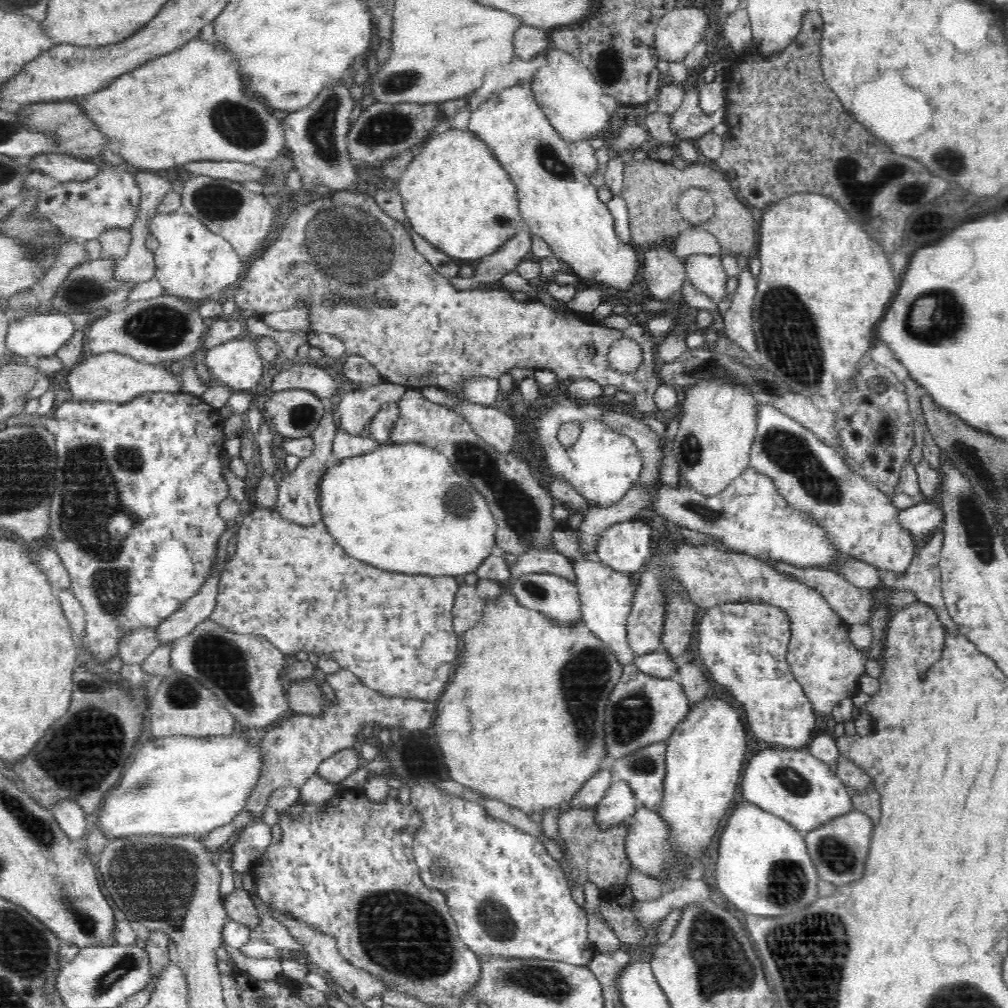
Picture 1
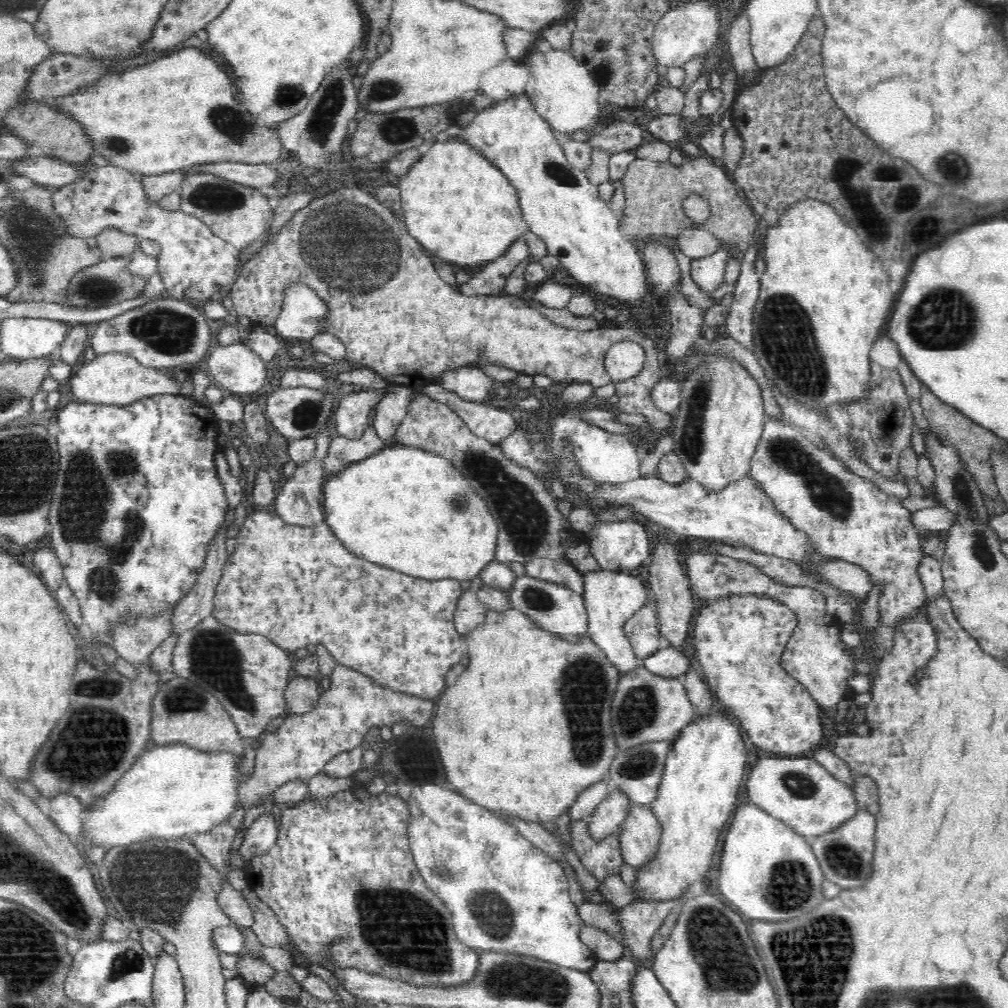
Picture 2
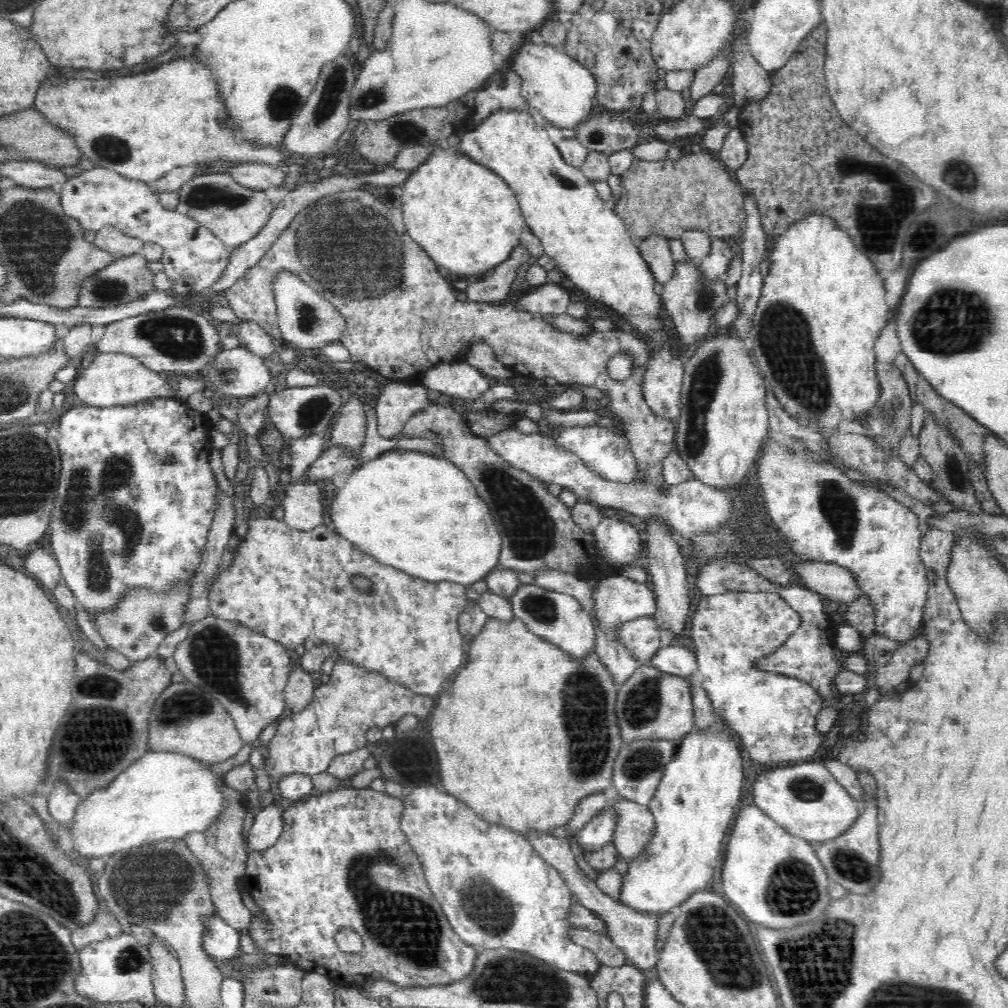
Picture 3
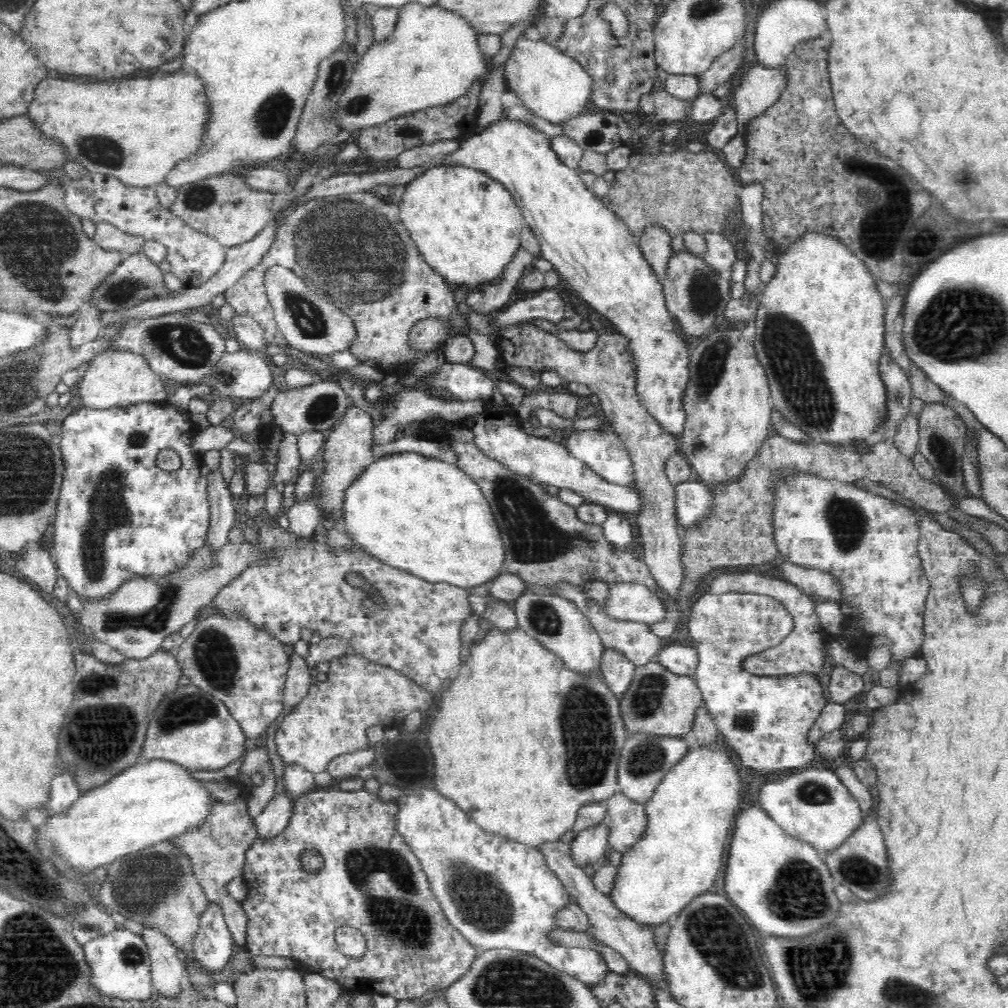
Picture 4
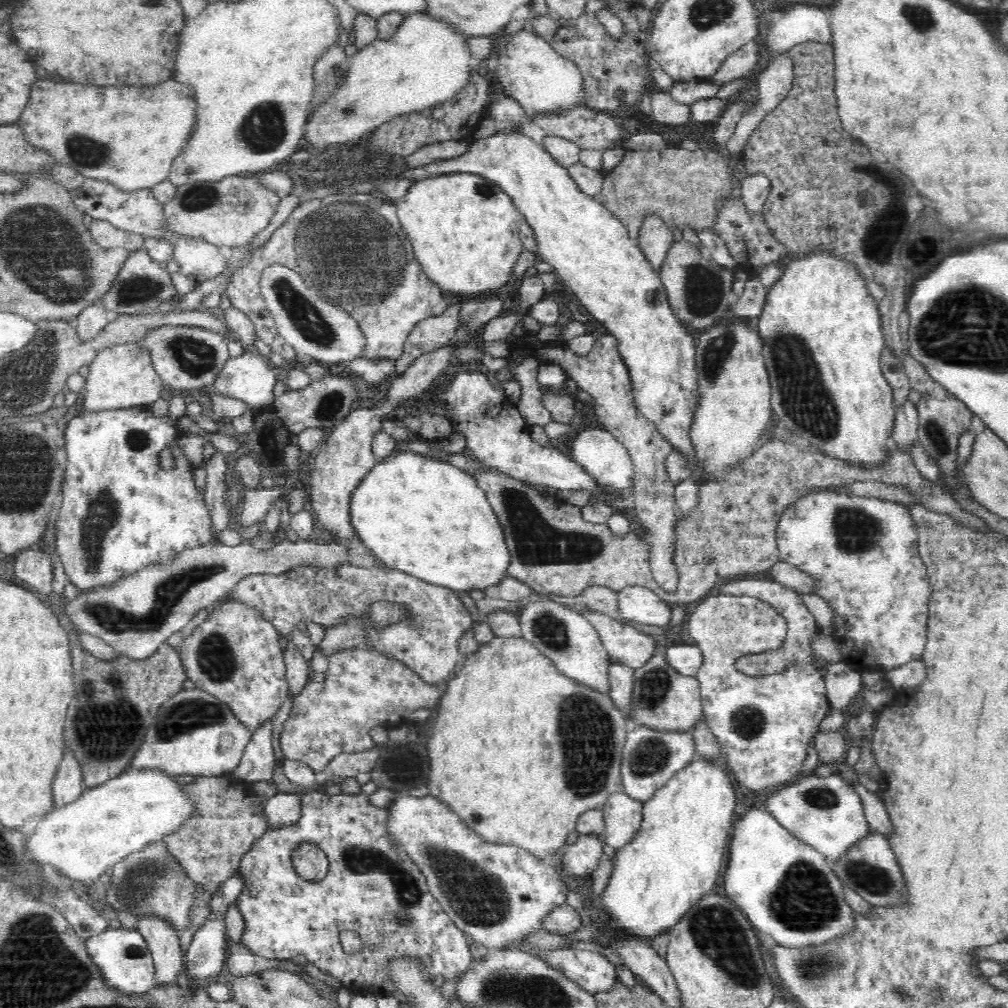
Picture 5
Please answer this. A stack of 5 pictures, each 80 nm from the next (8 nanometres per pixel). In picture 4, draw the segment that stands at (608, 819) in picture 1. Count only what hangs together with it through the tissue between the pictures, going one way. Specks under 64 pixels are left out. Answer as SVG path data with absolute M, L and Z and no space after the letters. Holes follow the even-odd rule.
M605 823L582 830L576 835L571 842L575 864L582 869L587 866L598 868L605 852L610 848L608 835L609 829Z

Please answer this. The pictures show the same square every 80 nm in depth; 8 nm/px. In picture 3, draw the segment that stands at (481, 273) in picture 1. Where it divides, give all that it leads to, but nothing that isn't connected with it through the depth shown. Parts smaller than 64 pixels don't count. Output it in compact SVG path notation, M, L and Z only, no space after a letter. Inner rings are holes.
M521 244L516 246L510 256L492 274L471 280L465 289L468 298L474 302L500 302L504 301L510 292L510 286L516 280L518 268L530 260L531 254Z

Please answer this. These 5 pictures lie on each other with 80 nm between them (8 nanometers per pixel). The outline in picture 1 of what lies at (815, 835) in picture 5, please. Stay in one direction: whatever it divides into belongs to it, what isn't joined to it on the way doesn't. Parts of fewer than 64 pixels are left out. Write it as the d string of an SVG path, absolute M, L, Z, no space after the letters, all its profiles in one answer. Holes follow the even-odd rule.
M807 748L800 750L766 749L758 752L744 768L739 796L765 812L782 818L802 834L818 830L854 810L853 791L844 786L828 764L814 758Z

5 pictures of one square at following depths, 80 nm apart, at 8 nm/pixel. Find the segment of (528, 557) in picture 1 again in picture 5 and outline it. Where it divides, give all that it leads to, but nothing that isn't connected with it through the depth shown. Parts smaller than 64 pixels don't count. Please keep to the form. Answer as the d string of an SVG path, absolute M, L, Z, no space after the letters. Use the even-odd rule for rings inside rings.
M590 611L582 613L596 629L612 662L627 669L638 670L652 658L655 642L651 635L645 635L634 627L602 613L590 613Z

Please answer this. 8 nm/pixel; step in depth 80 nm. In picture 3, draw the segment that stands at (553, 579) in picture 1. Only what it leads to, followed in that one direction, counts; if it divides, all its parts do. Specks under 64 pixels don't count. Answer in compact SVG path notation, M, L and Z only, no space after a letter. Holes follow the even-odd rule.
M521 584L514 596L508 598L514 614L528 632L536 634L541 640L548 641L555 648L560 648L571 660L582 662L594 654L596 634L590 615L582 609L578 599L570 594L553 592L536 584Z

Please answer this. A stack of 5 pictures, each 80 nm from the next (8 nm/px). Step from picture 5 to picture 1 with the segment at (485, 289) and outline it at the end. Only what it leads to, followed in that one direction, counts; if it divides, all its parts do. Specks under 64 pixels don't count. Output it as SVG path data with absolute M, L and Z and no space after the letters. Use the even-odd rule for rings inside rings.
M453 127L426 141L421 152L412 159L396 182L403 200L409 228L420 234L432 246L460 260L478 260L496 251L507 239L521 230L528 231L520 214L516 185L489 148L472 132Z

